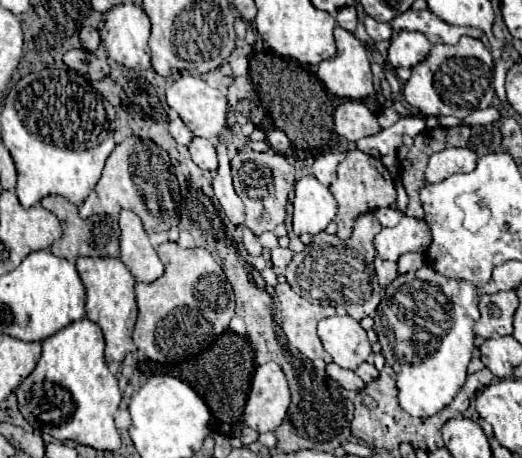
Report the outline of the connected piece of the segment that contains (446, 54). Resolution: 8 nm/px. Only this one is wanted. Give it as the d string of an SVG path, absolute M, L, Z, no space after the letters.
M461 37L455 45L433 45L427 59L411 69L409 81L403 85L405 101L425 117L453 115L465 119L477 109L487 109L493 101L493 59L487 47L473 37Z

